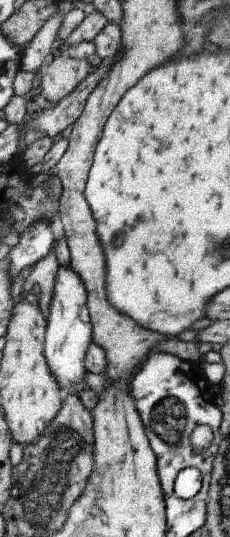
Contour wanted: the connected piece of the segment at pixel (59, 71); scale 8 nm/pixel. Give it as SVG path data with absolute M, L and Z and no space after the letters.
M64 51L54 56L46 69L41 71L41 97L45 101L60 101L89 74L91 64L87 59L73 58Z

